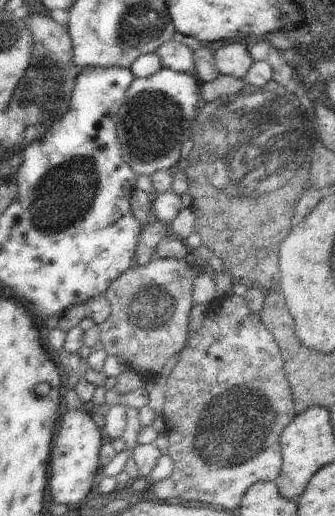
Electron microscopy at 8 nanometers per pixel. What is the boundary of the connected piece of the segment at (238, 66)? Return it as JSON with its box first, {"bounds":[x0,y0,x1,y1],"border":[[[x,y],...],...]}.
{"bounds":[214,43,255,79],"border":[[[239,43],[221,46],[215,52],[214,59],[221,74],[237,79],[244,79],[255,61],[249,47]]]}

